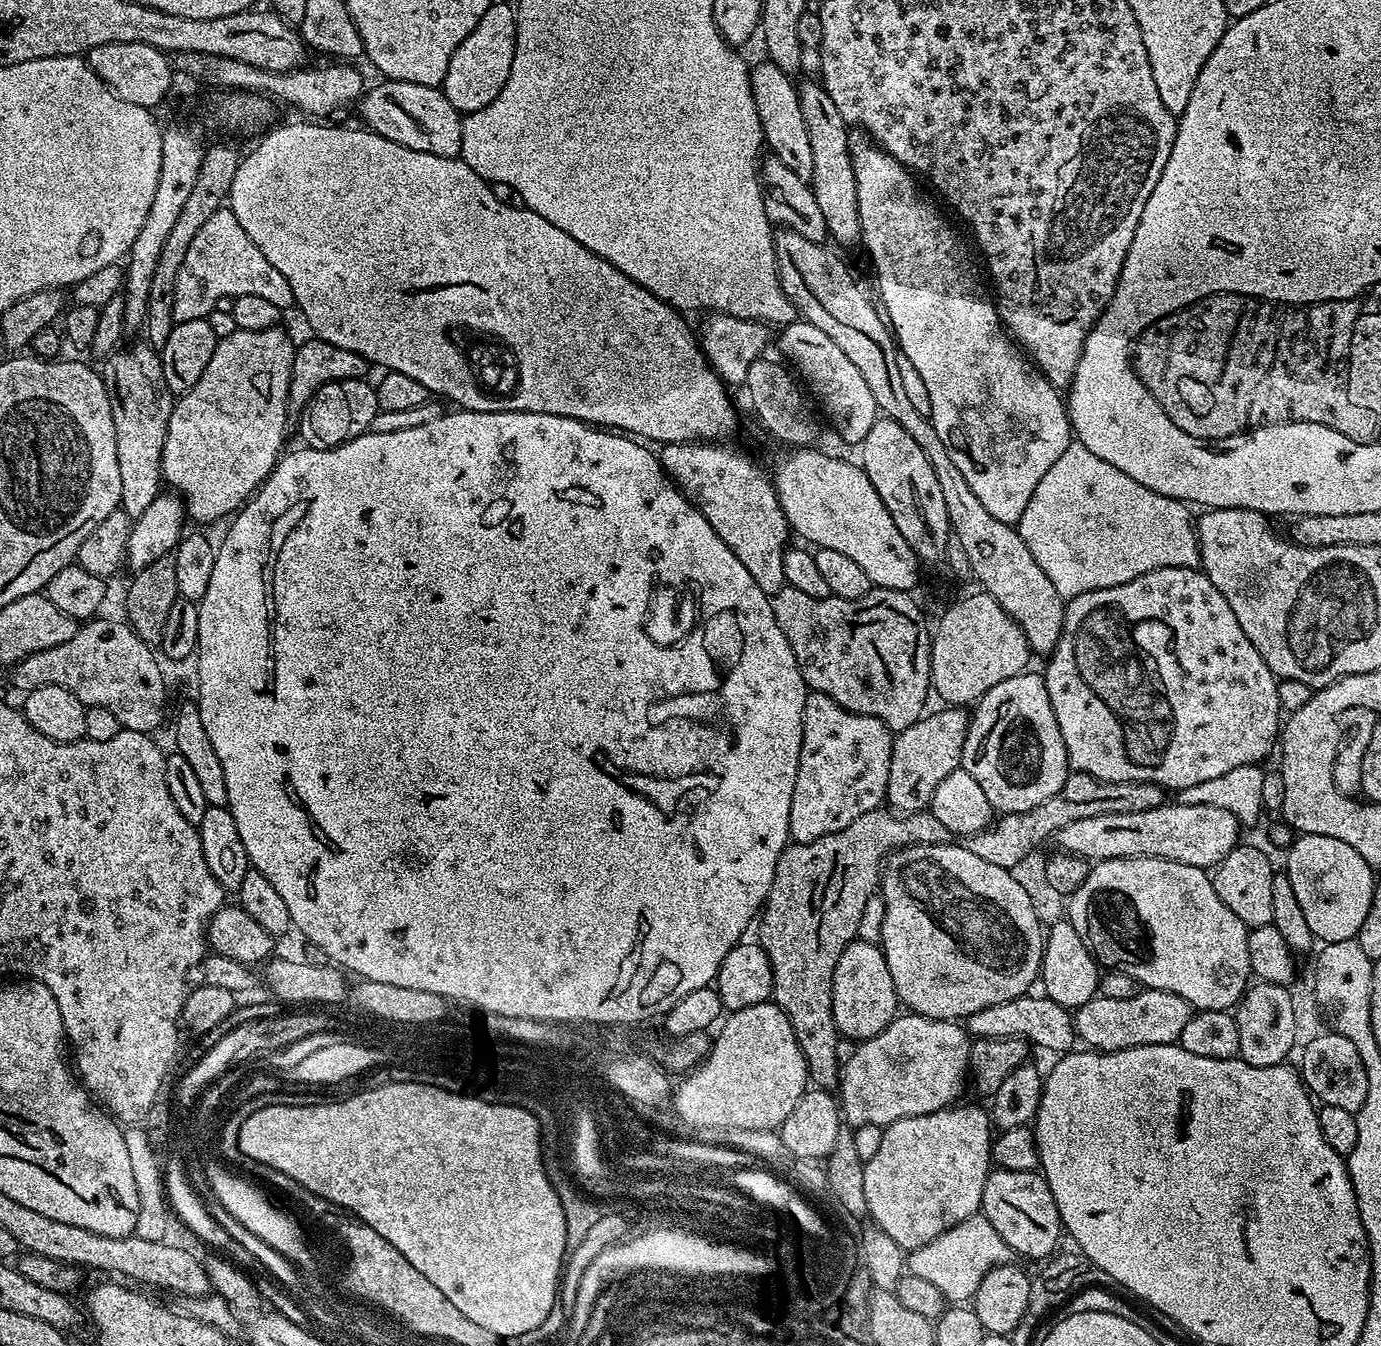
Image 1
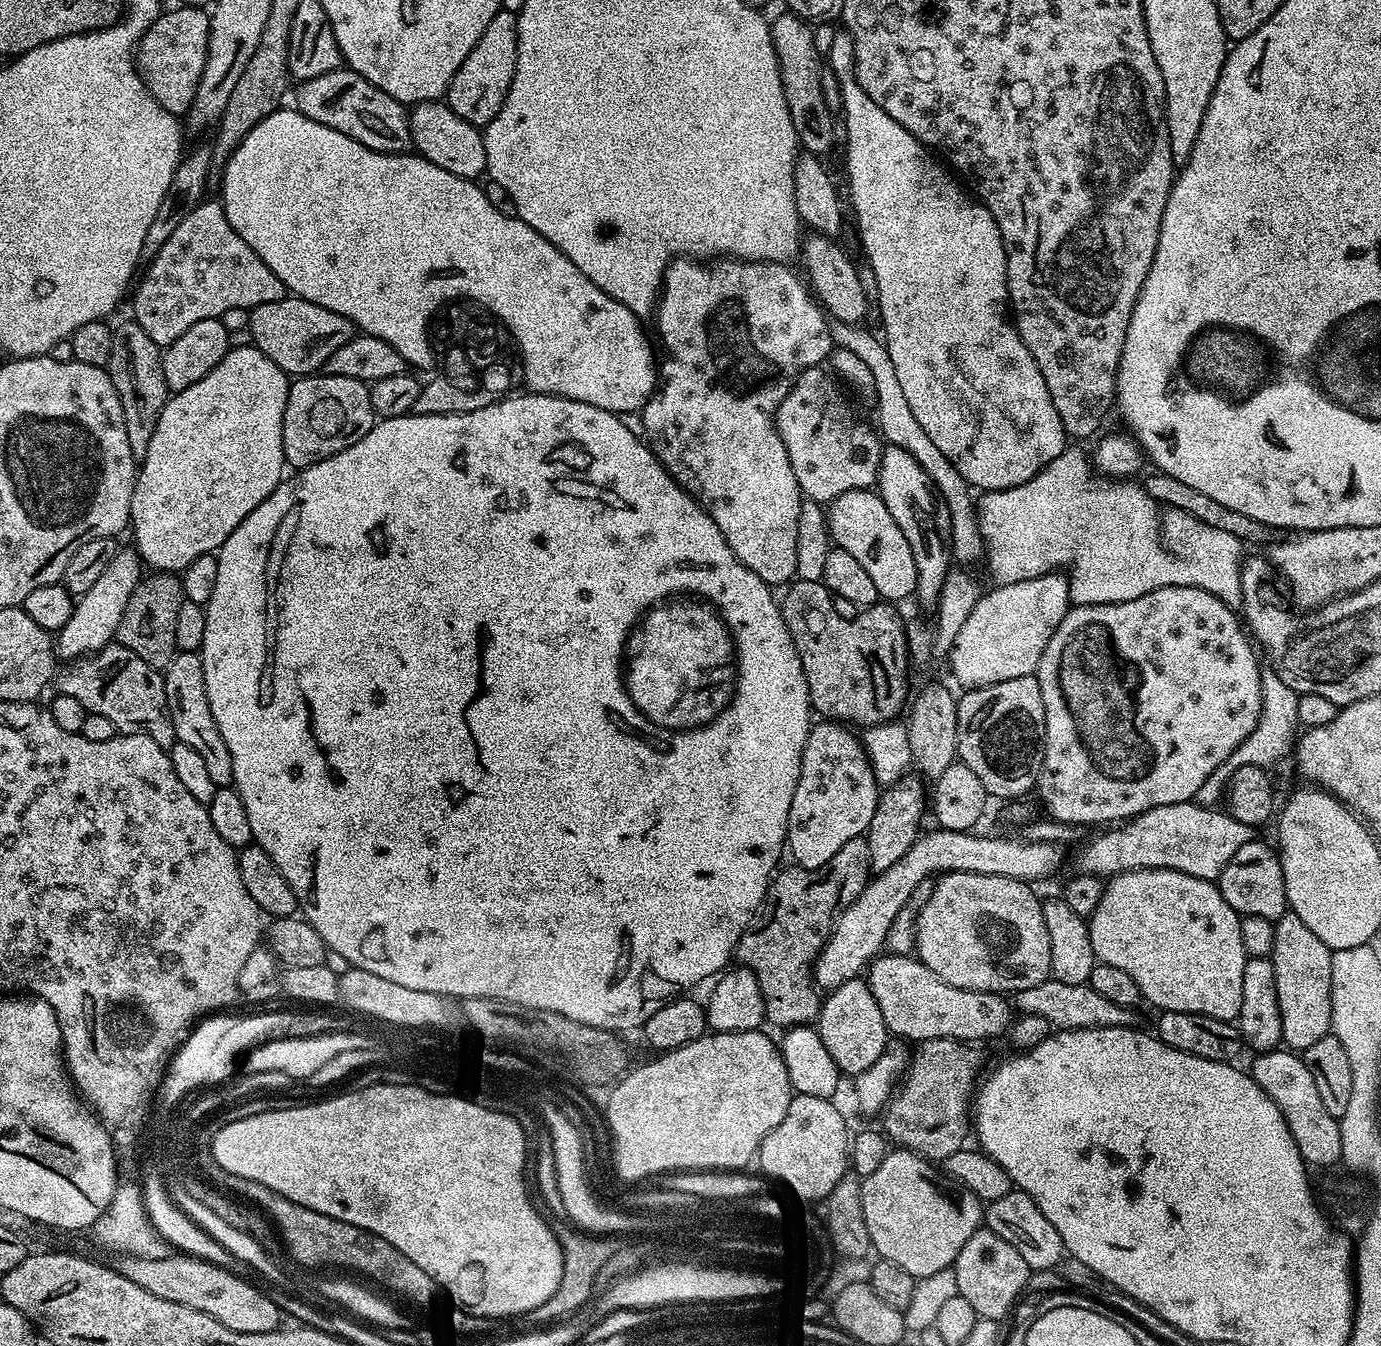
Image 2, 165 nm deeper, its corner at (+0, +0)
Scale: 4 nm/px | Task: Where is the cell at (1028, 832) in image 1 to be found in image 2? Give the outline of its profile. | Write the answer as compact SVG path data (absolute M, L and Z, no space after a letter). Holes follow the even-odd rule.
M867 839L846 842L820 868L791 867L781 867L773 875L768 893L756 917L741 934L734 953L735 959L758 978L767 1023L777 1024L780 1030L811 1025L820 1015L822 996L814 983L813 965L836 919L860 897L870 881Z

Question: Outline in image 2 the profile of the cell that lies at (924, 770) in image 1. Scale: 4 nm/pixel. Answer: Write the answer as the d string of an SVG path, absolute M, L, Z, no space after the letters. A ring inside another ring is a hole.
M905 774L900 780L895 780L893 784L887 785L881 791L880 801L874 810L874 818L870 818L870 826L866 833L868 866L873 873L877 874L889 869L890 866L894 865L894 862L898 861L898 858L902 858L914 846L917 837L921 835L920 823L924 820L924 808L926 812L926 786L924 790L924 785L926 785L925 781L919 775Z

